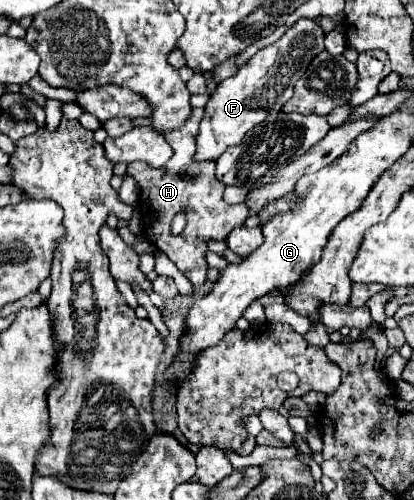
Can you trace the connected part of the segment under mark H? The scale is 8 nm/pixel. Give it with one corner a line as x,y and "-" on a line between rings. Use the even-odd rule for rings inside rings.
194,109
192,117
186,121
186,125
178,131
172,131
166,135
168,145
174,149
172,159
160,167
154,169
148,163
130,163
128,173
136,179
140,185
140,217
144,225
144,235
150,245
160,249
168,255
170,261
176,263
178,271
196,287
200,289
206,283
208,273
208,241
226,241
228,233
236,227
242,227
248,219
248,207
244,205
228,205
222,199
222,193
226,185
216,179
214,167
216,163
194,163
194,151
196,151
196,135
198,125
202,121
204,109
-
178,213
186,213
186,227
180,235
172,235
170,225

